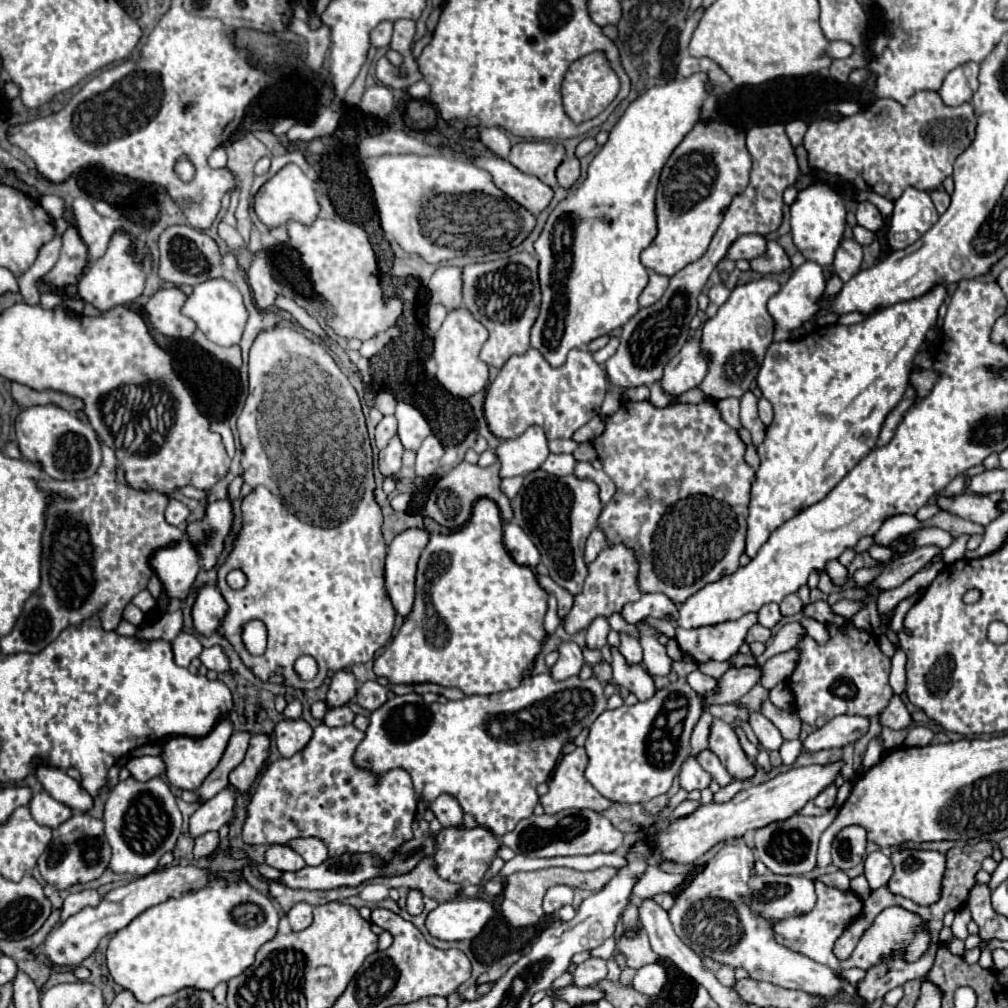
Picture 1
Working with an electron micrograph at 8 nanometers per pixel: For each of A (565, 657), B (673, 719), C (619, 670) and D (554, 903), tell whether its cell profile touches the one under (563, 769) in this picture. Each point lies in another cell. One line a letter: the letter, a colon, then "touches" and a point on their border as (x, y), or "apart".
A: apart
B: touches (589, 781)
C: apart
D: apart

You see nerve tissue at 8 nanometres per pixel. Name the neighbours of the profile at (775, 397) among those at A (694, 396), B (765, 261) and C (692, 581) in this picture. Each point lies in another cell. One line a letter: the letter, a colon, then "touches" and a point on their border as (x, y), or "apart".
A: apart
B: apart
C: touches (748, 511)

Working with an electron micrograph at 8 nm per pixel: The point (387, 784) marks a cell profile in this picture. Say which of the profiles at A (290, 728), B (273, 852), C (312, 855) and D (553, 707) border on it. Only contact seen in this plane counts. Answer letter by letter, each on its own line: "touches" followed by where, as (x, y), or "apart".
A: touches (302, 748)
B: touches (277, 843)
C: touches (313, 836)
D: touches (386, 770)

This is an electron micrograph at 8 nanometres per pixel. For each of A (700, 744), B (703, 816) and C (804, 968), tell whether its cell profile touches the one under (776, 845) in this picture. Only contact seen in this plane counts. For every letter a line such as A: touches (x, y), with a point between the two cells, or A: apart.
A: apart
B: touches (775, 821)
C: touches (754, 852)

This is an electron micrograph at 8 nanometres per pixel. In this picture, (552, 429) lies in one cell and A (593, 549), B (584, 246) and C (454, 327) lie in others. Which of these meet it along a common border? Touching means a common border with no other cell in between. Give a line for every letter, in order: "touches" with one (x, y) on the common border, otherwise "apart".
A: apart
B: touches (548, 361)
C: touches (487, 383)

